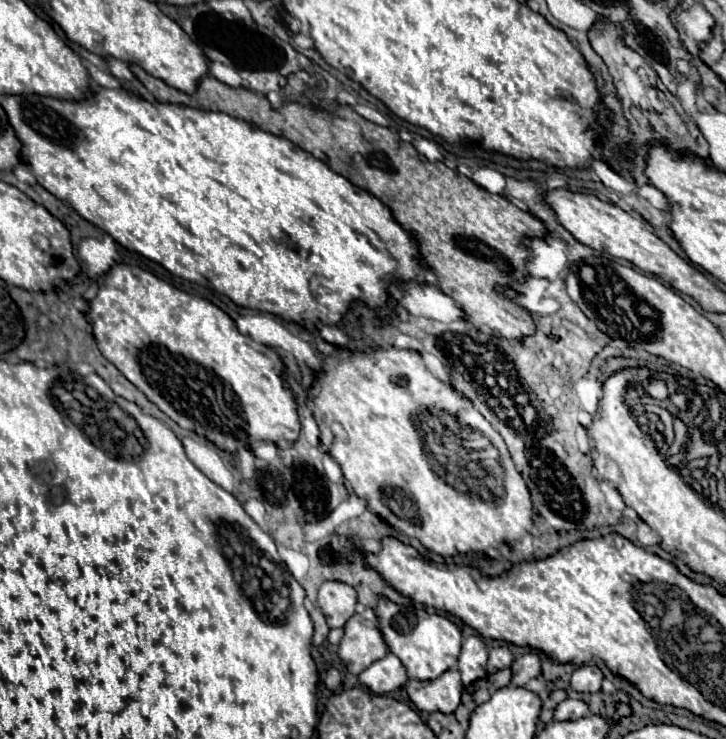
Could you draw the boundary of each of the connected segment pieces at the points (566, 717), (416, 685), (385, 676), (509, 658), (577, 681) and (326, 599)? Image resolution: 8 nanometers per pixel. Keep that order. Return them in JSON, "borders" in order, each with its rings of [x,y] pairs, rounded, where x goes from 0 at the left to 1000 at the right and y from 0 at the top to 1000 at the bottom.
{"borders":[[[[780,946],[763,959],[763,976],[791,976],[810,968],[813,968],[810,954],[799,946]]],[[[625,905],[609,911],[609,916],[595,922],[576,922],[565,919],[559,927],[562,943],[570,957],[581,965],[625,965],[634,954],[636,940],[636,922],[634,911]]],[[[534,884],[529,892],[521,892],[521,894],[515,894],[515,900],[501,905],[493,913],[493,922],[501,930],[507,930],[512,938],[529,940],[529,938],[537,938],[537,935],[554,930],[562,922],[562,916],[559,916],[559,908],[556,908],[551,892],[540,884]]],[[[700,876],[675,878],[675,884],[672,884],[672,897],[669,897],[669,908],[672,908],[672,911],[683,911],[683,908],[689,908],[689,905],[702,903],[705,894],[708,894],[708,886],[702,884]]],[[[804,900],[804,903],[796,903],[788,911],[785,930],[791,935],[799,935],[799,938],[824,938],[826,927],[829,927],[829,919],[832,916],[829,916],[829,908],[824,903]]],[[[446,786],[438,797],[438,819],[452,848],[474,848],[474,843],[488,832],[490,800],[471,786]]]]}

